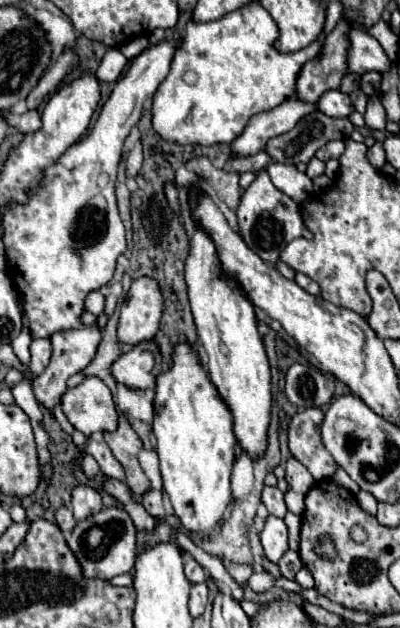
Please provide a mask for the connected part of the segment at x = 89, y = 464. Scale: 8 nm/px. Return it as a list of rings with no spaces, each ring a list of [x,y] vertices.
[[[88,454],[83,455],[81,466],[88,478],[93,478],[100,472],[98,463],[91,455]]]

